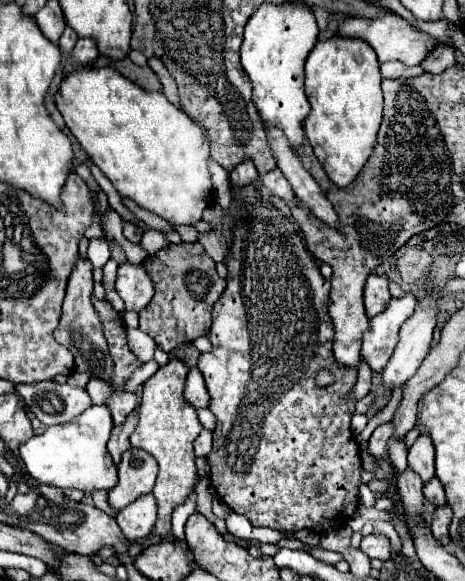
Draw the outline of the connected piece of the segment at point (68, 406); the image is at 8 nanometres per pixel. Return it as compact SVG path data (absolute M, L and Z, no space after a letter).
M53 381L17 385L17 393L25 399L29 409L45 427L67 423L91 405L91 397L85 389L59 385Z

